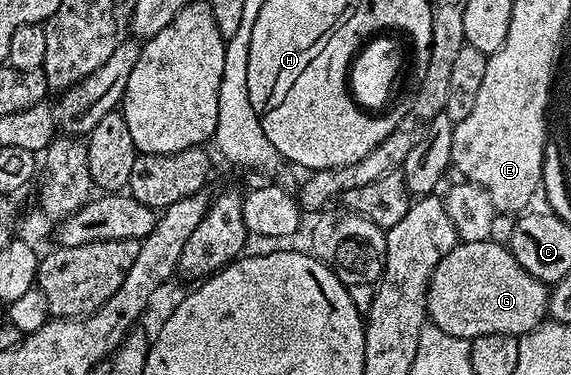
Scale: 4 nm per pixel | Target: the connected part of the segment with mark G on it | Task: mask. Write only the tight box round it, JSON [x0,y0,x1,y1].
[427,239,548,341]

